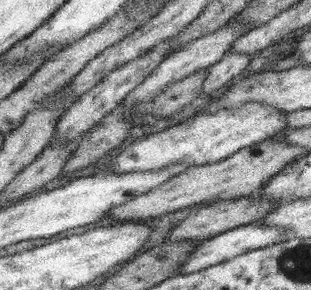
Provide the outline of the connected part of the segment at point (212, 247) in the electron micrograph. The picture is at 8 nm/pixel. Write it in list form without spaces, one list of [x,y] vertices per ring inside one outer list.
[[[260,223],[234,228],[224,235],[202,241],[198,251],[184,263],[179,274],[203,271],[254,250],[270,247],[280,243],[285,235],[286,228],[264,226]]]

